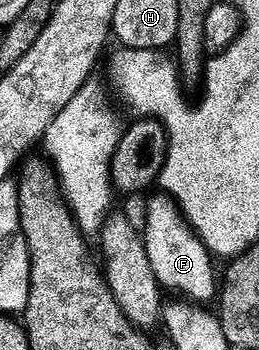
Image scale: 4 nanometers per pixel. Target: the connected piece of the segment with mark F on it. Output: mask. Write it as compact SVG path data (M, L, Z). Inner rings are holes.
M161 191L154 193L145 205L145 221L141 224L144 249L152 272L164 290L179 291L178 294L192 302L207 303L217 293L217 273L211 265L213 257L184 219L176 200Z

